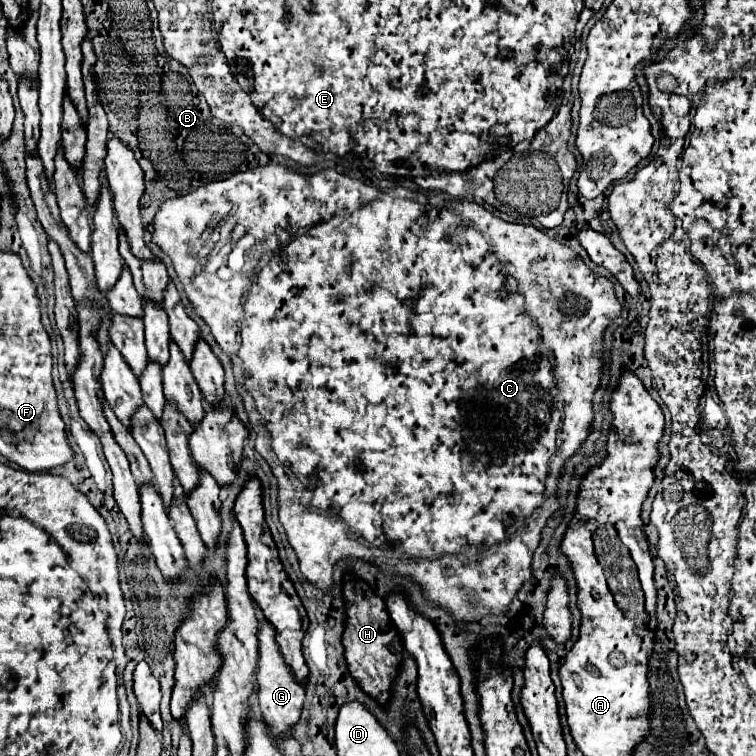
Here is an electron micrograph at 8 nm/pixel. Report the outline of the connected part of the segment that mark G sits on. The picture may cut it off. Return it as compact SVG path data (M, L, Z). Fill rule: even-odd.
M256 606L260 628L258 628L258 648L260 648L260 658L258 658L258 692L260 692L260 710L262 718L270 724L270 734L278 740L284 734L288 734L290 726L294 726L300 718L300 710L304 704L304 686L294 678L292 668L284 662L284 656L276 644L276 630L274 626L264 618L262 610Z

